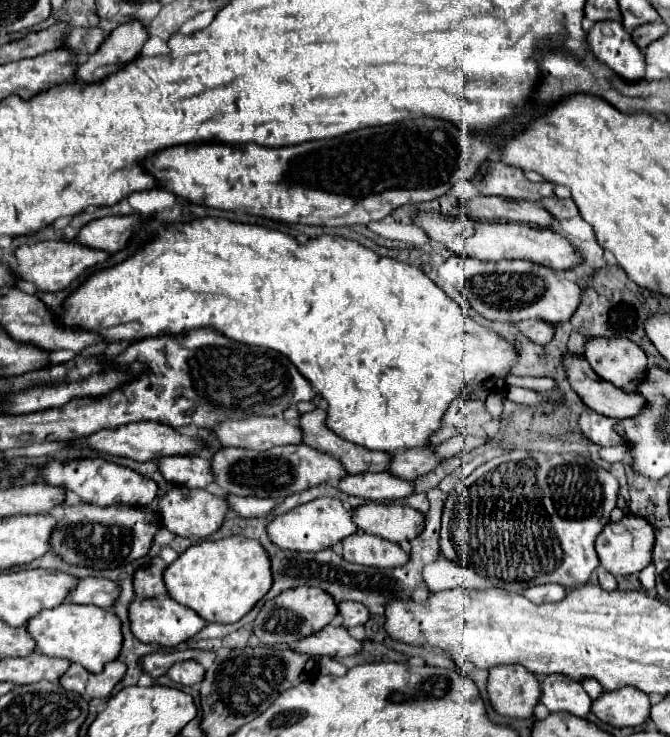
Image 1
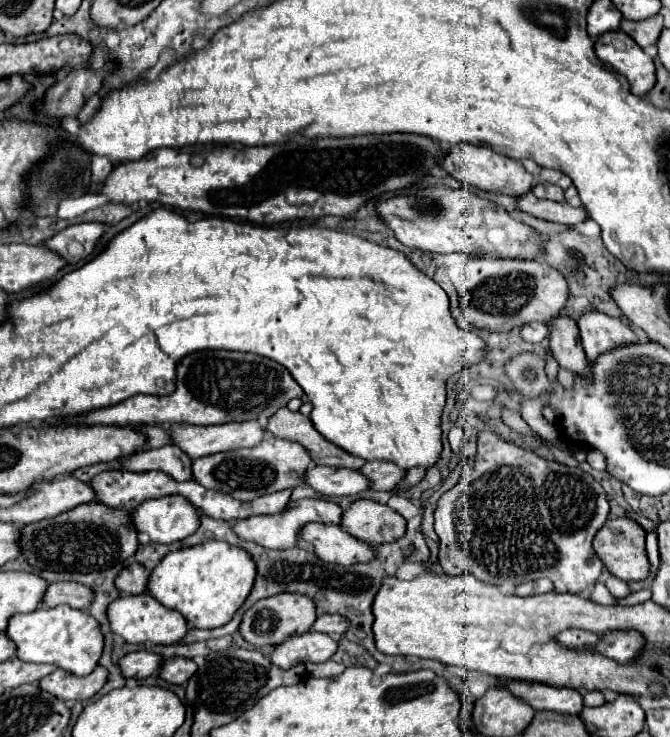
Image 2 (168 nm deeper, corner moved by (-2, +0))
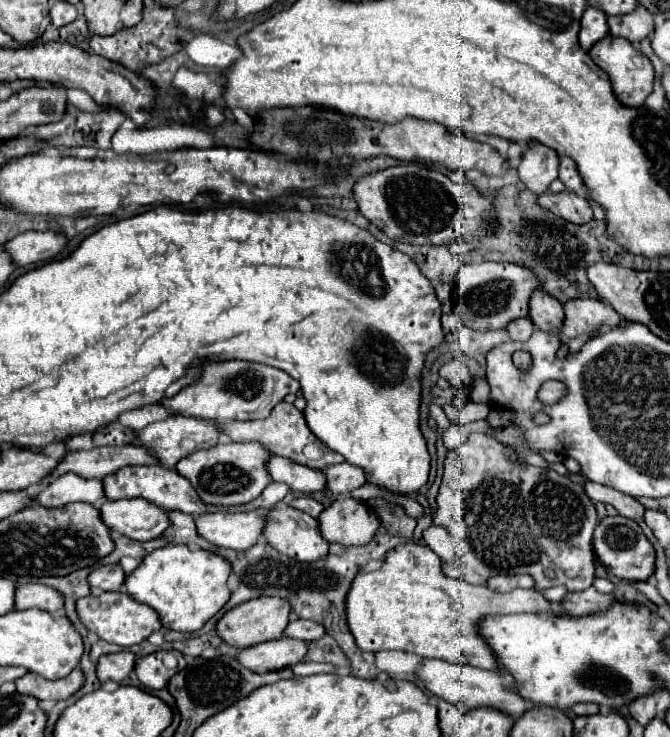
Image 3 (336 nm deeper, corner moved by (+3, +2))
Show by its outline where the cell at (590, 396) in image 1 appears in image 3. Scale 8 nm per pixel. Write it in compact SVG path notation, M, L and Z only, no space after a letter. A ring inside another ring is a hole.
M539 286L531 294L529 318L537 328L559 334L559 326L563 324L563 306L557 298L551 298L551 294Z

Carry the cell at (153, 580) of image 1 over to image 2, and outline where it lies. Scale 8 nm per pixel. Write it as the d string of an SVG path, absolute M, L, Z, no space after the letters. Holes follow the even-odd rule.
M138 562L128 564L116 578L116 588L122 594L144 594L148 590L150 570Z

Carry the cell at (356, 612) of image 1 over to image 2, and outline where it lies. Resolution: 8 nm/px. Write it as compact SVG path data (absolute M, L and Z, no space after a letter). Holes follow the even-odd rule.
M324 614L320 616L312 630L318 632L326 632L326 634L344 634L348 630L348 620L344 620L344 616L336 616L336 614Z

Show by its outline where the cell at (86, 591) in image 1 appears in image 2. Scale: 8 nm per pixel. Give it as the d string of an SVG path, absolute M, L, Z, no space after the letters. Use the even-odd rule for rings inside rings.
M76 582L50 584L42 600L42 606L54 608L60 604L68 604L78 610L88 610L88 604L92 604L92 588L84 588L84 584L76 584Z

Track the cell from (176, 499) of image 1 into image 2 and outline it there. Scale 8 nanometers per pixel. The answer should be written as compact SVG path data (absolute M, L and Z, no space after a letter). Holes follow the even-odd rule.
M162 496L160 500L148 500L132 512L136 530L140 534L148 534L152 542L162 542L162 544L180 542L180 540L192 536L200 528L200 516L202 514L196 512L196 508L192 508L188 504L188 500L184 500L184 496Z

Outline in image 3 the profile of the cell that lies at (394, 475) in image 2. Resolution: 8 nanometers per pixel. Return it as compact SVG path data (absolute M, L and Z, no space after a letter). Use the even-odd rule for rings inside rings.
M347 462L343 464L335 464L335 466L327 466L321 470L325 474L325 488L333 494L349 494L351 490L359 488L365 484L365 476L363 470L357 466L351 466Z

